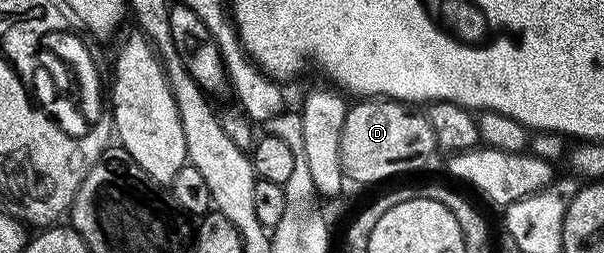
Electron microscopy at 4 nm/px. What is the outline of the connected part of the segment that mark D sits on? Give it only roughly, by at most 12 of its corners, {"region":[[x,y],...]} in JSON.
{"region":[[387,97],[346,108],[341,172],[373,185],[438,152],[420,108]]}

